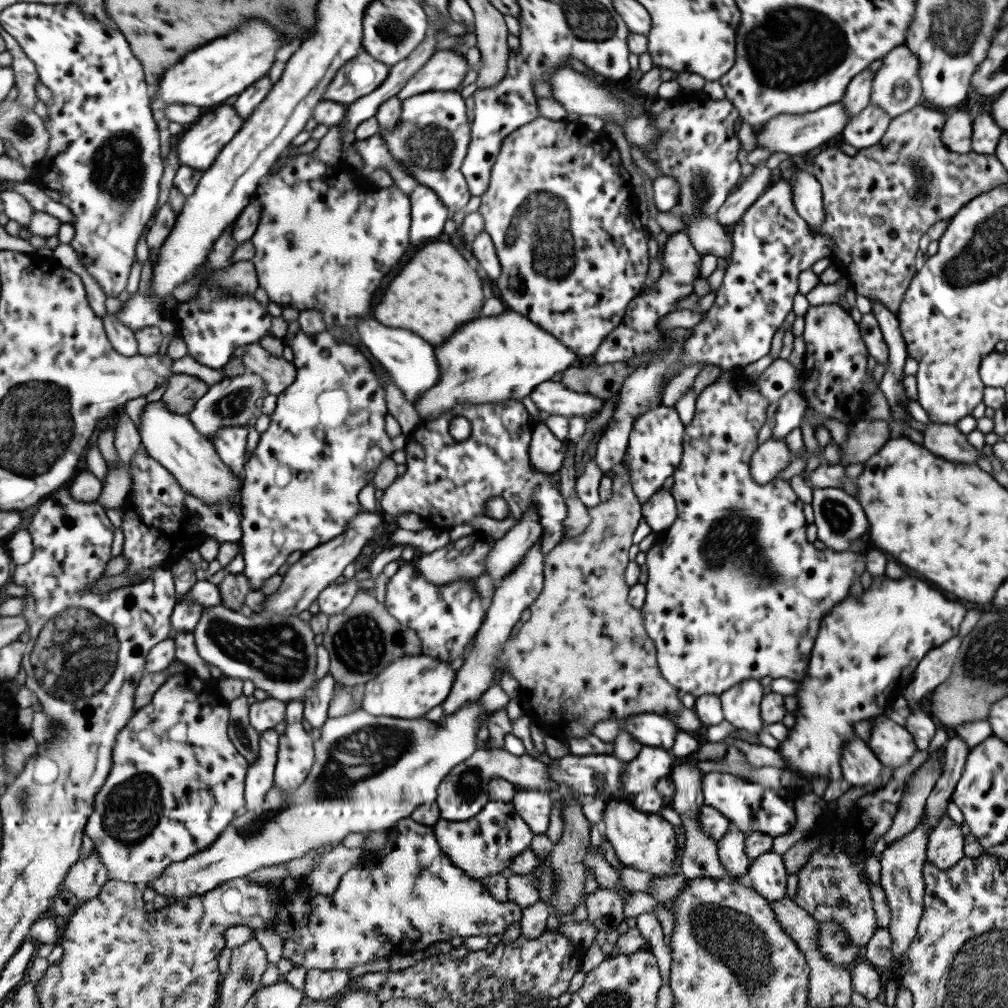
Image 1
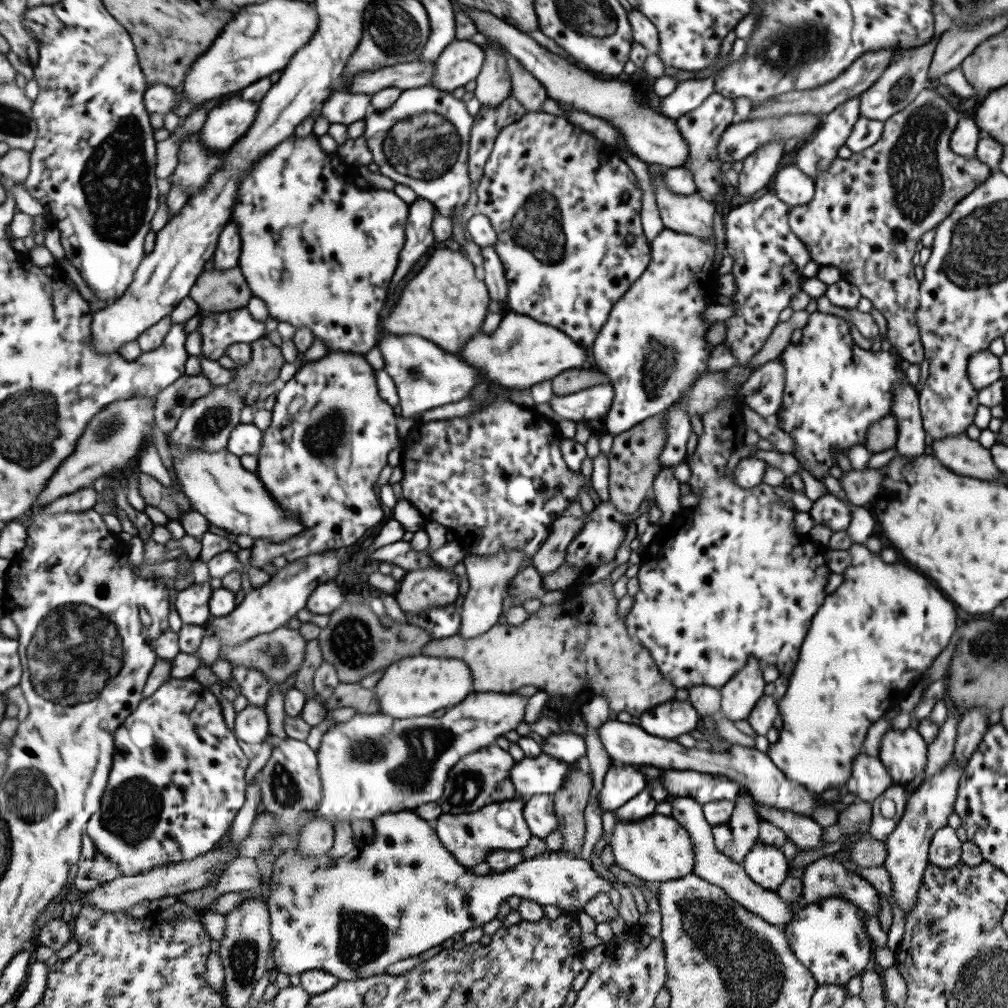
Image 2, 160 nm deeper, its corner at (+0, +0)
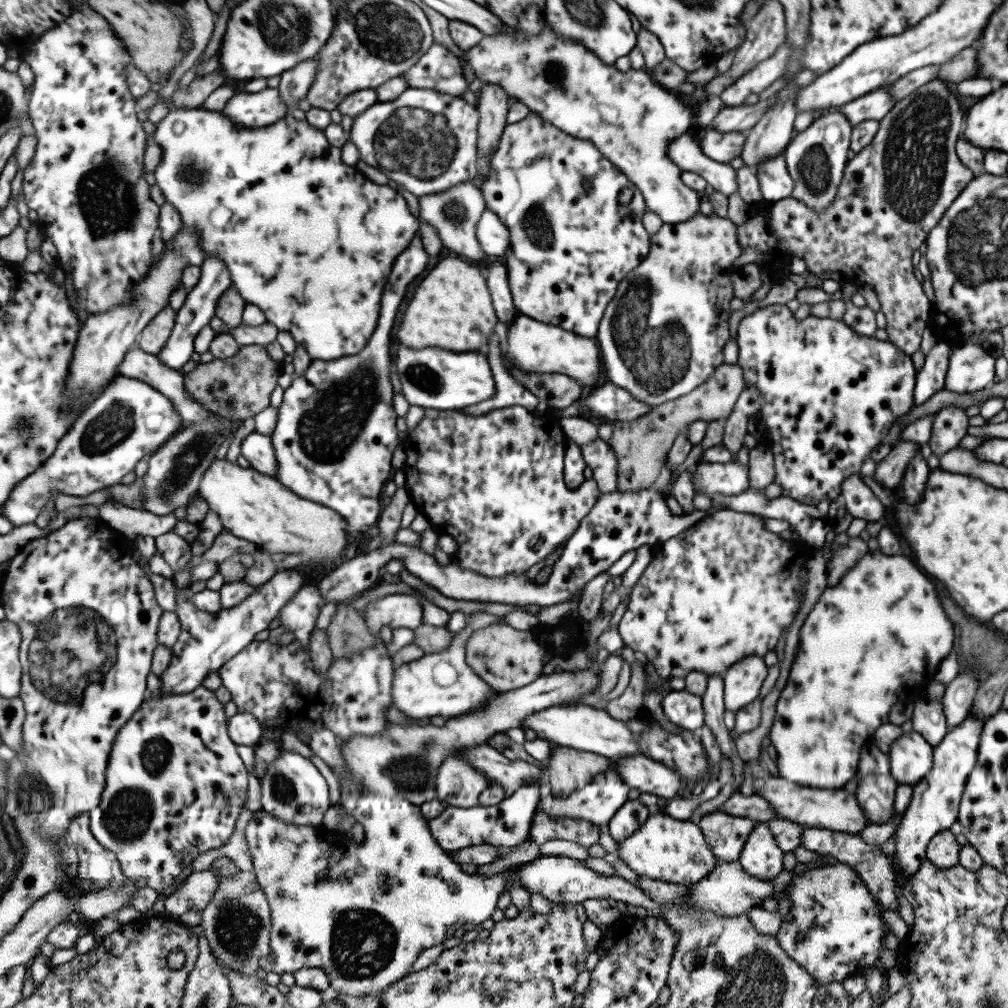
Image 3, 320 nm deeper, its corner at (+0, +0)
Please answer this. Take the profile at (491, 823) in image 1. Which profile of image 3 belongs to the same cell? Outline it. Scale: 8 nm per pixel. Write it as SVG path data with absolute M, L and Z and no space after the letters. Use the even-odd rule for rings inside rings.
M525 782L511 796L491 807L477 805L473 808L455 808L445 806L443 812L440 812L435 819L427 821L427 825L435 843L446 852L479 844L515 847L527 840L531 818L534 816L538 802L537 784Z

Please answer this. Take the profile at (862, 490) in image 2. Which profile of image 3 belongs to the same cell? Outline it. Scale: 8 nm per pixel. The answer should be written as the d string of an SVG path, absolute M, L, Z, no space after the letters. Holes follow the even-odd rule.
M910 440L899 441L876 463L873 480L883 489L894 491L899 487L907 463L918 453L919 446Z

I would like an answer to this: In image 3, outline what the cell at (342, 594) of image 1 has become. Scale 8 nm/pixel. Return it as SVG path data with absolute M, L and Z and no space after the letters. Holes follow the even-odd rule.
M317 585L299 589L295 596L282 608L280 626L286 628L294 638L303 644L303 650L310 654L310 638L317 626L319 609L325 604Z

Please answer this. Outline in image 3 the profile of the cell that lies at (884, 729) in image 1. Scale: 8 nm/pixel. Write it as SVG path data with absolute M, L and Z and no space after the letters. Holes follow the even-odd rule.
M913 730L902 733L887 752L889 775L897 785L915 785L932 766L932 746Z

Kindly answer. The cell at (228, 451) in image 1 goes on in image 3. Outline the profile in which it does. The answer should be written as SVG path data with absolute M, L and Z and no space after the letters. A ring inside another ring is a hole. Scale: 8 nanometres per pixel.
M253 431L242 440L241 453L251 463L251 468L276 476L279 464L272 436Z

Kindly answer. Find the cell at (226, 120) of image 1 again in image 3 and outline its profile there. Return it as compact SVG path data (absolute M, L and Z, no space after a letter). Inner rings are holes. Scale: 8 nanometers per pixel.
M269 88L258 93L239 91L223 112L240 127L261 128L279 122L290 112L284 105L278 88Z

